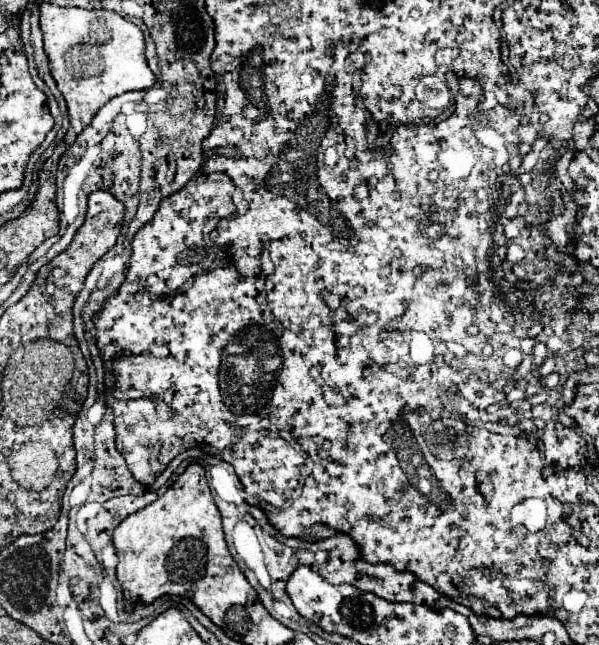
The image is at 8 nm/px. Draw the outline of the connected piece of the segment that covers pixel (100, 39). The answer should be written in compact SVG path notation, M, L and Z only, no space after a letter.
M42 4L40 28L44 34L44 50L50 60L50 72L64 98L102 98L104 106L106 100L118 94L130 90L146 90L156 82L144 58L142 30L112 10L84 10L84 8L62 8L54 4Z

